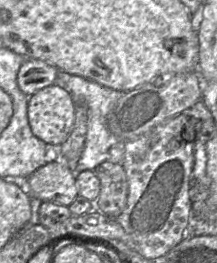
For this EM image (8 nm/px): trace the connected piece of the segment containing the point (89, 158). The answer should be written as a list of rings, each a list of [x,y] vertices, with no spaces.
[[[58,71],[56,84],[61,85],[72,96],[74,103],[85,104],[88,110],[88,125],[85,144],[76,166],[71,168],[74,172],[94,169],[104,161],[109,160],[110,148],[121,142],[107,127],[107,116],[115,107],[123,93],[100,85],[99,83],[80,76]]]

